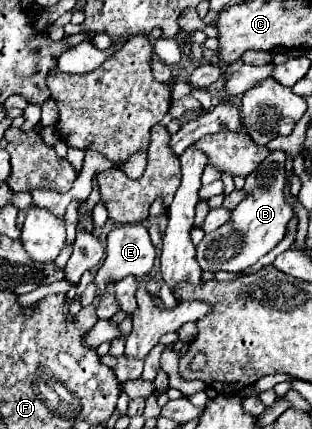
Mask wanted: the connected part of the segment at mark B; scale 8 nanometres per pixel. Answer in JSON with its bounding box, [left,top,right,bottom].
[196,151,294,273]

